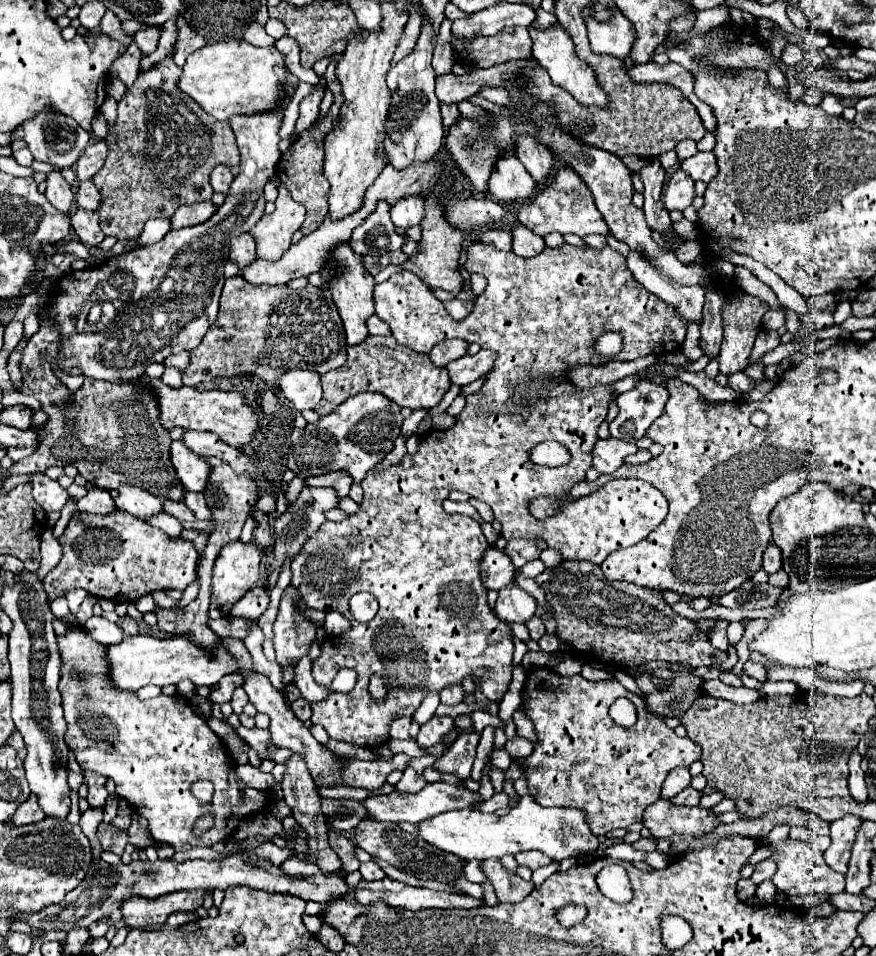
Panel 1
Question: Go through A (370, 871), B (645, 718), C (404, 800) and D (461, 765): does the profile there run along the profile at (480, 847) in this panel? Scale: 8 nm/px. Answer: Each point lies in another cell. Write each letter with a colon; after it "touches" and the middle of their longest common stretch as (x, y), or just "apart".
A: apart
B: touches (568, 808)
C: touches (445, 811)
D: apart

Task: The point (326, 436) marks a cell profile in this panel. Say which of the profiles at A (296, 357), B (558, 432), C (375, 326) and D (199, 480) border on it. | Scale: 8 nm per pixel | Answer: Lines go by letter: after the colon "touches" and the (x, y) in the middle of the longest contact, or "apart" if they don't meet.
A: apart
B: touches (366, 473)
C: apart
D: apart

